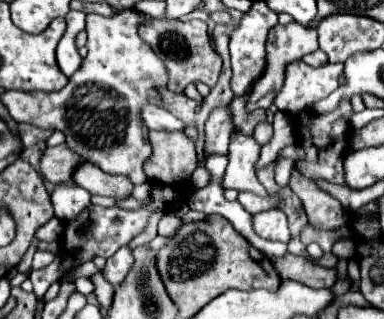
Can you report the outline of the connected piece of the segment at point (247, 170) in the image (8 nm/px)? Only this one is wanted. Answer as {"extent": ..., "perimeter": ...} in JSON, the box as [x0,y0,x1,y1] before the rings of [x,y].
{"extent":[221,130,267,196],"perimeter":[[[233,130],[231,144],[229,144],[229,164],[223,174],[221,186],[235,188],[235,190],[249,190],[259,196],[267,196],[267,190],[259,184],[255,174],[255,158],[259,158],[259,144],[253,136],[243,134],[241,130]]]}

